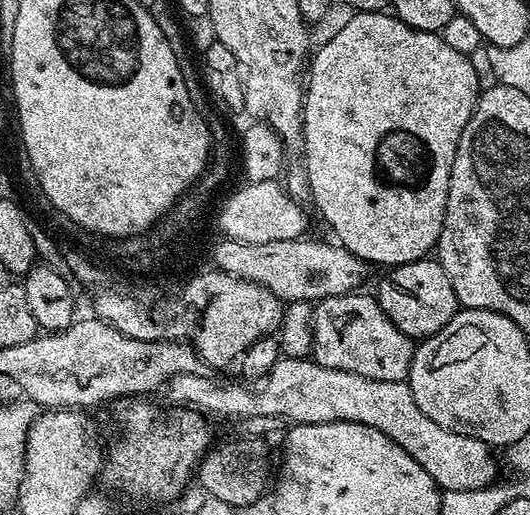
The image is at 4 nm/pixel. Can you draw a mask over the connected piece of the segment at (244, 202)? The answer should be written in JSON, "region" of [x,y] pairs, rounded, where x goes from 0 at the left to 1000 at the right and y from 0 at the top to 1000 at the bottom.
{"region":[[[523,350],[477,351],[460,359],[428,386],[415,414],[415,441],[432,466],[509,472],[530,464],[562,462],[579,450],[575,445],[581,437],[581,421],[568,402],[572,396],[547,383]]]}

